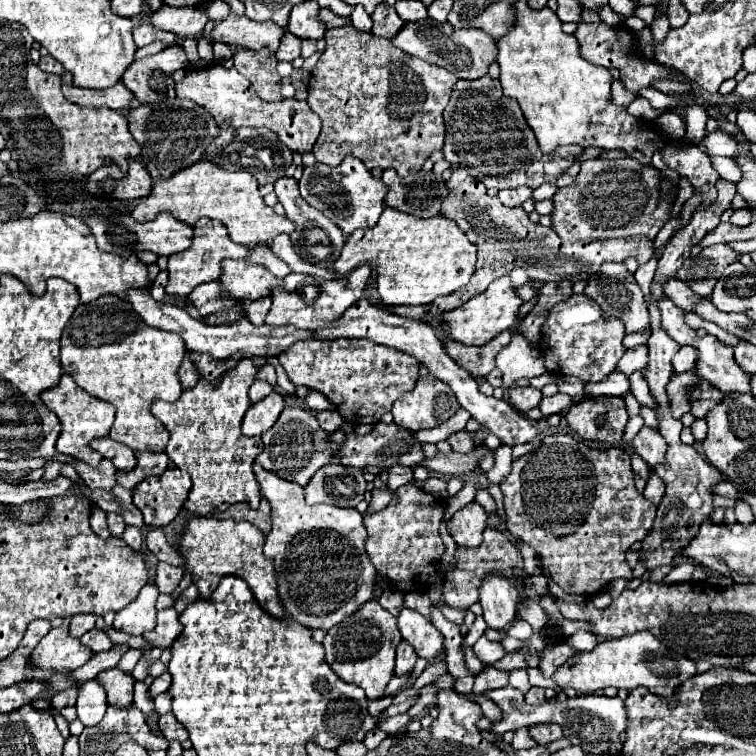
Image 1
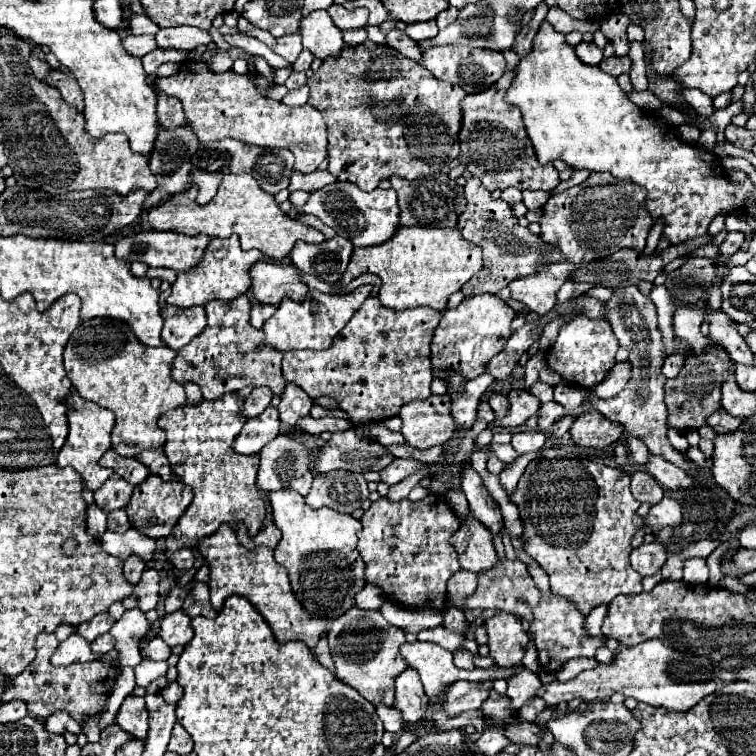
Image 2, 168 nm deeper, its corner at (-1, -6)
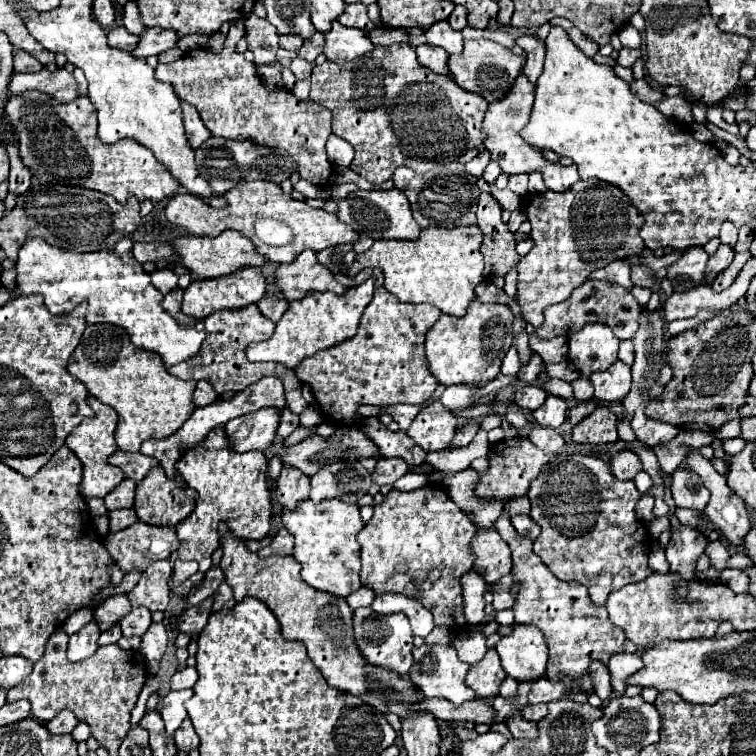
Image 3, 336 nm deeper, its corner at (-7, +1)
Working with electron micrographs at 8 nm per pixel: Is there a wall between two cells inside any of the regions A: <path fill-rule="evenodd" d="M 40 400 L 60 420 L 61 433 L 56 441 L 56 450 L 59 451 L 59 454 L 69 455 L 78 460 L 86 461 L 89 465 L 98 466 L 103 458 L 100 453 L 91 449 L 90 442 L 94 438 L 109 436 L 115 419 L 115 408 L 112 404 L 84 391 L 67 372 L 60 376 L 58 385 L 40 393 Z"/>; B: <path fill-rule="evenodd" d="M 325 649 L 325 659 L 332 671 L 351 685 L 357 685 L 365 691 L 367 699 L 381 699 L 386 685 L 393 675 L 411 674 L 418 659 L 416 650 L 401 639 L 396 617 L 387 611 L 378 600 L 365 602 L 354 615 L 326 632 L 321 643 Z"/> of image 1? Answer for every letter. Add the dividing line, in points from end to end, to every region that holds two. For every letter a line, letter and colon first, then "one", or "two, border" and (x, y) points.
A: one
B: two, border (401, 639), (395, 646), (393, 669), (395, 674)

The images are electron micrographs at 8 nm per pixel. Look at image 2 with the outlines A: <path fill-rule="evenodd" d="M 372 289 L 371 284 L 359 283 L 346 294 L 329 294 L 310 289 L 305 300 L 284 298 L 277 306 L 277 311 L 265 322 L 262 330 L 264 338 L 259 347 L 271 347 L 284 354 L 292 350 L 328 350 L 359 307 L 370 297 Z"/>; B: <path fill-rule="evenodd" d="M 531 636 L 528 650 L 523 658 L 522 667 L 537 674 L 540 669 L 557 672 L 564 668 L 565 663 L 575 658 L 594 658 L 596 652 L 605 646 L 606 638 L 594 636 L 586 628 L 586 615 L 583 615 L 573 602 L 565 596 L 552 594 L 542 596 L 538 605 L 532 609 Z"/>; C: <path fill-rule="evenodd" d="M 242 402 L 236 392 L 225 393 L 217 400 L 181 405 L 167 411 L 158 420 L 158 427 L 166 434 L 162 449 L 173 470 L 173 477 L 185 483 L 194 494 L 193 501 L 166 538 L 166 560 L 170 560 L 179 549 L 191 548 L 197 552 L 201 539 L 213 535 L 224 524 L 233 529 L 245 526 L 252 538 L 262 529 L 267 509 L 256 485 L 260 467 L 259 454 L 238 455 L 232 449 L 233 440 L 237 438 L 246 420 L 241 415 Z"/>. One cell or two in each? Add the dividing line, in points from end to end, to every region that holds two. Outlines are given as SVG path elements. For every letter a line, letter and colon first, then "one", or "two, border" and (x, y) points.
A: one
B: two, border (532, 639), (537, 651), (538, 662), (542, 667)
C: one

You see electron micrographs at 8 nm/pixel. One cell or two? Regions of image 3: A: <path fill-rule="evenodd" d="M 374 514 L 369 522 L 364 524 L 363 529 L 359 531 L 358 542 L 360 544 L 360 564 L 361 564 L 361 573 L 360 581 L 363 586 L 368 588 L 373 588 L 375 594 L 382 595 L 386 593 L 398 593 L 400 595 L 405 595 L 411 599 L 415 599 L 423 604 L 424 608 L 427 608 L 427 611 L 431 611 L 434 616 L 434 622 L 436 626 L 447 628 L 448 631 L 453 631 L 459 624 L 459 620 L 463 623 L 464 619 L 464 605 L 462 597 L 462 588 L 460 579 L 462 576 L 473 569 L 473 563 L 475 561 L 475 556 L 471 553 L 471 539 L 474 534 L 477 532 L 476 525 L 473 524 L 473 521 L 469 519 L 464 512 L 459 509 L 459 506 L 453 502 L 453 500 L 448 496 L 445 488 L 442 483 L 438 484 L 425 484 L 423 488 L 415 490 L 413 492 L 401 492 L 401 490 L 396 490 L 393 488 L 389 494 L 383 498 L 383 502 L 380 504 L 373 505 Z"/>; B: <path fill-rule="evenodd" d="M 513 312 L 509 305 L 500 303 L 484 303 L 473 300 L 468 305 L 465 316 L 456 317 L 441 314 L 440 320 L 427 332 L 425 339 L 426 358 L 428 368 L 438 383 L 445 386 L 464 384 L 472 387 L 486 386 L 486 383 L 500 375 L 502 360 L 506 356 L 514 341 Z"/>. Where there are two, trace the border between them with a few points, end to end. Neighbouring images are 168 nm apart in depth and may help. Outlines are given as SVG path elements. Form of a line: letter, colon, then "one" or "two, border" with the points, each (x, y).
A: one
B: one

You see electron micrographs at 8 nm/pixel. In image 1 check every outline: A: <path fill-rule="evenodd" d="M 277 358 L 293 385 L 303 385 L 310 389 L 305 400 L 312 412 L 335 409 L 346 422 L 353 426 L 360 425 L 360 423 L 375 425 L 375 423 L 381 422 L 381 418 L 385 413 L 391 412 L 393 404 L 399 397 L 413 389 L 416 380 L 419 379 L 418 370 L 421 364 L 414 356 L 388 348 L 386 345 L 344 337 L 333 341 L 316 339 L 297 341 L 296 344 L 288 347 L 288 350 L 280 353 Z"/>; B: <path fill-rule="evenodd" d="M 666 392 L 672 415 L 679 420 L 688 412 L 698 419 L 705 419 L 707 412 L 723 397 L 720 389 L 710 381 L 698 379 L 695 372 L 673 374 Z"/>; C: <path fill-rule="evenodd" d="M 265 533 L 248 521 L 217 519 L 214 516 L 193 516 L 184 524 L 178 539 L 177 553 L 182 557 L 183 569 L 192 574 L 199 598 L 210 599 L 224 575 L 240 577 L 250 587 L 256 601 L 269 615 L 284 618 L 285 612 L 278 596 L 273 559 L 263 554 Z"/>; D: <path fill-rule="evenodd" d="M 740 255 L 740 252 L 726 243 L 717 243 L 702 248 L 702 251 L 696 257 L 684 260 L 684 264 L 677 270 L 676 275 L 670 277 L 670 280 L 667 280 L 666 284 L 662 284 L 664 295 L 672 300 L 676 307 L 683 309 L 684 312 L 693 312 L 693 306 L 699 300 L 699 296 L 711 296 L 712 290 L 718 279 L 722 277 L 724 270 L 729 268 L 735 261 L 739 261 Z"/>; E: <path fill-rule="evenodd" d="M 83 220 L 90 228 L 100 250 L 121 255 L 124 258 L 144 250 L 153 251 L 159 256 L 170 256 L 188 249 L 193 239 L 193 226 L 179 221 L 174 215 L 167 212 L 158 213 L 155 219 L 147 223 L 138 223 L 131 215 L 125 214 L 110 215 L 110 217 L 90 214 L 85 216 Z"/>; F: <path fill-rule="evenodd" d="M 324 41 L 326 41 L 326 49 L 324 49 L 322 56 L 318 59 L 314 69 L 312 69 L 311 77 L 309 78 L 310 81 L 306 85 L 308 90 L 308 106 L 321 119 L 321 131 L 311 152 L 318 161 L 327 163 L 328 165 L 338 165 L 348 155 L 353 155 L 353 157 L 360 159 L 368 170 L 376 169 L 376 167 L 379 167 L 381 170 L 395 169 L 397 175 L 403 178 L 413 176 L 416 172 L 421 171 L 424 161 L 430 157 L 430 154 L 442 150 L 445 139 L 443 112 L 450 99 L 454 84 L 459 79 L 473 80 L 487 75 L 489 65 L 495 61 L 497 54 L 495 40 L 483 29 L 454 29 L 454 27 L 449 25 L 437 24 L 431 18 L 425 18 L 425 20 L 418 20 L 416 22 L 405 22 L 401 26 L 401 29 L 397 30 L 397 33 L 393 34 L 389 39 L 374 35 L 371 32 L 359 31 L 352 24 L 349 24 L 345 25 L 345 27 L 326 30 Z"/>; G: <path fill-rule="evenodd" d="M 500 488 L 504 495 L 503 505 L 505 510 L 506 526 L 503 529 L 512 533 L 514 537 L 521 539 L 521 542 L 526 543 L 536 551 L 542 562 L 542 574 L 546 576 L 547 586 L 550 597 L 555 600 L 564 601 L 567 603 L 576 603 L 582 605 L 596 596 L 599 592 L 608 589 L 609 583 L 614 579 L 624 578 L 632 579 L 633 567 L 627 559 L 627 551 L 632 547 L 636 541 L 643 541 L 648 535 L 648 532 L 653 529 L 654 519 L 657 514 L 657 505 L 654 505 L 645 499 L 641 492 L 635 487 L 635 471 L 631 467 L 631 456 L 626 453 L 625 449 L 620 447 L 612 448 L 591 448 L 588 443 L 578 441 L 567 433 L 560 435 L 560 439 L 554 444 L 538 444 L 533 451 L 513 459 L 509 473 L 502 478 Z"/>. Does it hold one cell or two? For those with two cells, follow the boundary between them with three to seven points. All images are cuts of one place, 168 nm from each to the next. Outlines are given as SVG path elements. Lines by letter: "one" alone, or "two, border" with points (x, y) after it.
A: two, border (310, 390), (313, 389), (321, 392), (335, 408)
B: two, border (699, 379), (685, 392), (689, 411)
C: one
D: two, border (675, 276), (687, 286), (699, 295)
E: one
F: two, border (388, 39), (391, 44), (404, 52), (443, 66), (459, 78)
G: one

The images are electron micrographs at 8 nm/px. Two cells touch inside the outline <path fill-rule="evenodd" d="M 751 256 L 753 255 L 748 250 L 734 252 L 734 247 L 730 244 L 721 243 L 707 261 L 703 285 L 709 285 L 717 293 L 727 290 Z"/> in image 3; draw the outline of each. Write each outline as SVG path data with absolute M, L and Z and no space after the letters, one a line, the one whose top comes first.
M721 243L715 254L710 256L707 261L703 285L711 285L720 272L729 268L730 264L733 262L735 253L734 247L730 246L730 244Z
M748 250L740 253L736 252L733 262L730 264L729 268L720 272L709 287L717 293L727 290L727 288L735 282L735 278L737 278L739 272L741 272L743 266L745 265L745 262L747 262L751 256L753 255Z

